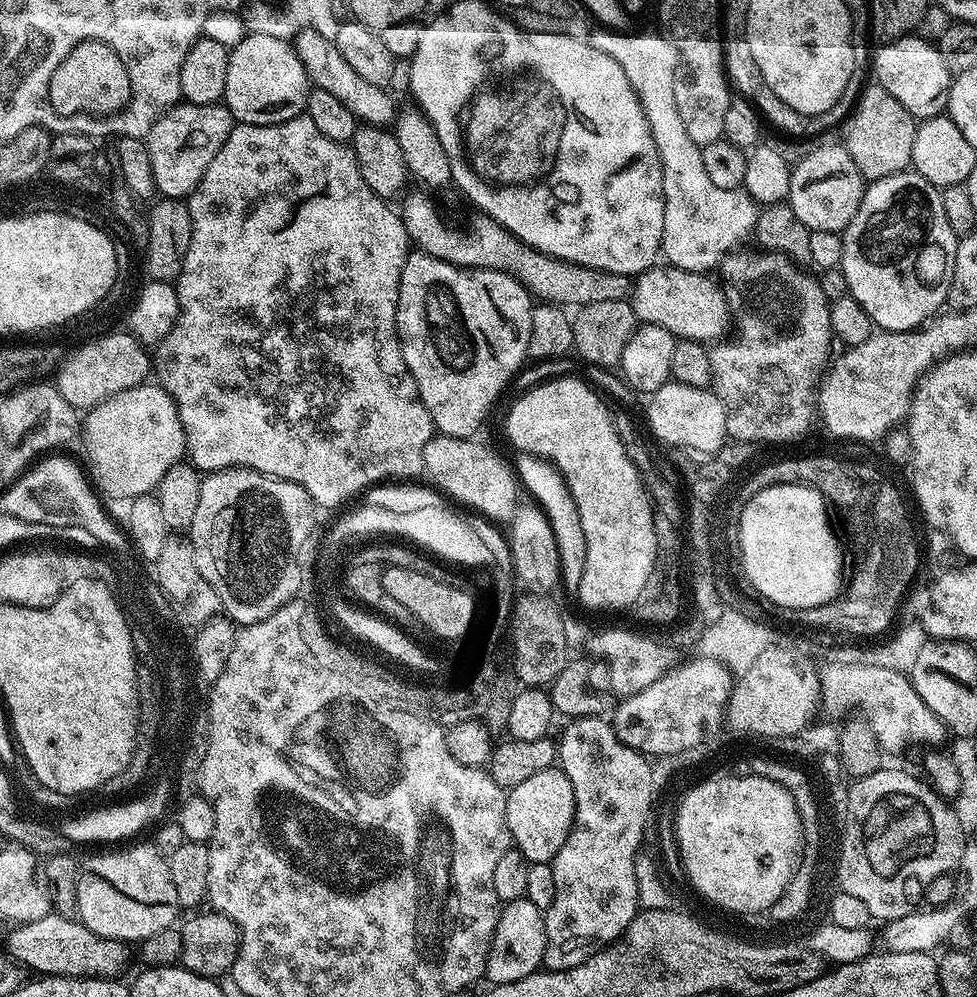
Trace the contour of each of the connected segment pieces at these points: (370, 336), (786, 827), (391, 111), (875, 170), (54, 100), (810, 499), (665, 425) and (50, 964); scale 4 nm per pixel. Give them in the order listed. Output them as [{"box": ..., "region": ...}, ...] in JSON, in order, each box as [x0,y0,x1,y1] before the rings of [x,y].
[{"box":[154,114,434,509],"region":[[[306,114],[295,116],[286,122],[278,122],[277,124],[237,123],[230,130],[230,138],[226,138],[226,142],[222,142],[222,150],[218,150],[218,154],[214,154],[214,158],[210,162],[210,166],[206,166],[206,174],[202,174],[202,182],[198,182],[198,186],[192,191],[191,196],[187,197],[186,203],[192,219],[192,237],[190,238],[190,250],[186,250],[186,258],[182,262],[182,270],[174,281],[180,313],[176,319],[176,325],[170,330],[170,334],[166,334],[164,341],[155,345],[154,376],[160,387],[165,388],[172,396],[172,401],[179,410],[188,443],[186,456],[192,467],[201,474],[221,472],[223,468],[252,468],[255,472],[261,472],[267,476],[289,480],[298,486],[302,486],[302,490],[306,490],[311,502],[321,509],[336,508],[339,504],[346,503],[351,496],[358,495],[363,488],[370,487],[369,489],[371,489],[381,482],[411,481],[412,473],[420,471],[421,453],[426,450],[426,442],[432,440],[434,429],[430,414],[418,394],[418,386],[406,366],[406,358],[402,358],[400,335],[396,329],[396,307],[400,293],[402,266],[410,251],[410,241],[401,213],[397,209],[395,212],[391,208],[393,205],[387,199],[380,197],[374,190],[370,190],[366,182],[362,180],[361,171],[351,147],[348,144],[339,144],[330,138],[326,138],[326,134],[322,134],[322,130],[318,130],[318,126],[314,126],[314,122]]]},{"box":[683,780,804,914],"region":[[[724,780],[710,782],[704,789],[695,789],[693,797],[685,799],[683,837],[685,839],[685,857],[688,859],[687,865],[692,868],[692,879],[700,884],[703,892],[708,892],[710,898],[719,900],[725,913],[750,912],[749,914],[757,914],[767,911],[774,902],[778,902],[778,898],[786,890],[790,878],[795,874],[804,855],[803,824],[800,821],[798,810],[794,806],[794,798],[780,784],[774,784],[768,780]]]},{"box":[302,28,398,126],"region":[[[305,28],[302,32],[304,36],[304,48],[302,47],[302,59],[304,69],[308,75],[309,81],[315,87],[327,90],[350,110],[350,114],[356,116],[357,121],[364,126],[388,126],[397,119],[398,107],[397,101],[389,92],[388,88],[379,88],[370,86],[366,78],[361,78],[359,74],[351,69],[346,58],[338,50],[335,39],[318,34],[313,28]]]},{"box":[844,82,917,181],"region":[[[869,82],[860,92],[852,113],[844,120],[844,149],[854,158],[854,166],[865,181],[881,180],[905,171],[911,165],[917,119],[882,85]]]},{"box":[48,40,132,116],"region":[[[83,40],[51,75],[48,97],[60,116],[111,116],[131,103],[132,78],[111,44]]]},{"box":[739,484,842,610],"region":[[[778,484],[771,485],[762,489],[758,493],[754,493],[748,504],[741,512],[739,539],[740,539],[740,562],[744,568],[744,573],[748,577],[749,583],[757,588],[761,597],[768,599],[770,603],[777,604],[780,610],[800,609],[808,607],[822,606],[824,603],[830,603],[837,597],[842,588],[842,580],[840,584],[840,552],[842,556],[842,544],[836,541],[836,536],[832,533],[832,528],[828,525],[828,512],[830,516],[830,508],[826,503],[826,499],[818,490],[810,488],[804,484]]]},{"box":[646,382,729,454],"region":[[[669,382],[661,386],[657,392],[651,393],[647,400],[648,427],[646,428],[661,445],[664,443],[672,448],[689,448],[692,452],[713,454],[729,439],[726,430],[726,410],[715,391]]]},{"box":[7,914,128,978],"region":[[[49,914],[29,924],[11,929],[7,955],[25,969],[33,968],[40,976],[75,976],[77,978],[116,978],[128,960],[125,941],[102,938],[79,919]]]}]

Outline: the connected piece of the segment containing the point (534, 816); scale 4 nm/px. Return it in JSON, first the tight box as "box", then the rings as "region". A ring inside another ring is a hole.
{"box":[506,766,576,864],"region":[[[553,766],[511,788],[507,797],[506,818],[515,851],[521,852],[529,864],[551,864],[558,850],[562,850],[576,816],[570,778],[566,778],[566,774],[558,766]]]}

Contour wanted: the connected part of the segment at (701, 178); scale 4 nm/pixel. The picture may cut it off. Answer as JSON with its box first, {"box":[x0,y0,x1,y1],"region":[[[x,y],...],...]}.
{"box":[590,26,758,273],"region":[[[600,26],[591,33],[590,42],[594,46],[594,50],[602,50],[602,54],[607,54],[609,58],[614,58],[614,62],[618,62],[618,66],[622,66],[622,70],[626,73],[626,79],[629,80],[630,86],[634,86],[634,94],[638,94],[638,102],[642,106],[642,110],[646,114],[646,122],[650,122],[650,134],[654,134],[654,146],[658,146],[658,158],[662,162],[662,190],[664,191],[664,217],[662,218],[662,249],[663,259],[668,259],[667,263],[673,268],[681,268],[682,270],[690,270],[691,272],[711,273],[711,268],[716,268],[724,260],[727,252],[732,252],[744,239],[752,236],[752,231],[756,225],[756,213],[758,205],[748,197],[748,193],[743,188],[735,188],[734,190],[718,190],[718,186],[714,186],[714,182],[710,182],[710,177],[706,175],[706,170],[702,166],[702,154],[700,153],[701,145],[694,143],[690,139],[690,134],[686,134],[686,126],[682,126],[682,117],[678,115],[678,105],[674,99],[674,74],[676,73],[675,63],[660,64],[660,40],[656,36],[630,36],[627,31],[613,31],[606,27]]]}

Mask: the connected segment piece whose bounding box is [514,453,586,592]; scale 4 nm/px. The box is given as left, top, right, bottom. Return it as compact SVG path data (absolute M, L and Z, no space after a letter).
M519 453L514 463L514 470L527 490L534 494L539 507L543 508L547 514L551 529L554 530L556 545L559 550L559 564L561 583L567 587L568 591L574 592L581 584L582 570L585 569L586 562L586 538L582 531L582 520L579 517L577 503L574 502L573 495L570 494L565 480L553 465L538 456Z

